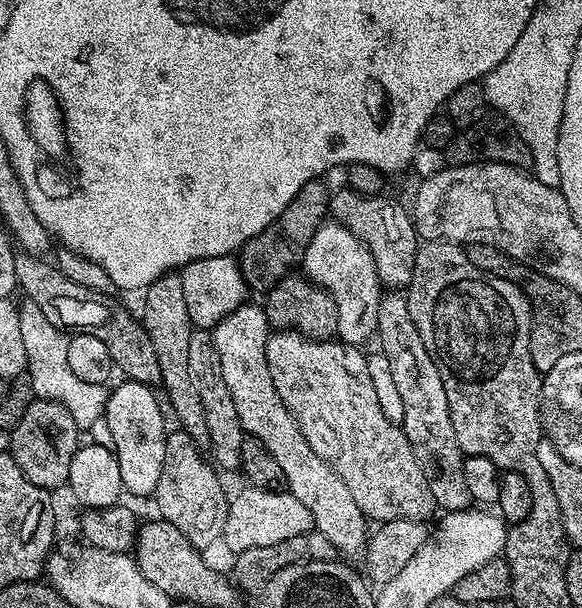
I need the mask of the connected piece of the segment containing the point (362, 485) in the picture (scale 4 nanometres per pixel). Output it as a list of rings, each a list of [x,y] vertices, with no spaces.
[[[275,330],[271,334],[270,340],[266,342],[266,356],[268,357],[268,369],[272,373],[272,385],[276,385],[276,393],[280,393],[284,405],[298,423],[300,433],[304,433],[304,441],[308,441],[308,445],[312,445],[312,453],[316,453],[316,457],[320,457],[328,463],[330,468],[340,477],[340,481],[344,481],[344,485],[348,485],[348,489],[352,492],[352,498],[355,499],[356,505],[360,505],[367,520],[378,523],[387,523],[397,519],[429,520],[429,515],[436,511],[436,504],[432,497],[432,489],[428,489],[428,477],[424,477],[424,469],[420,469],[420,461],[416,461],[416,453],[412,453],[412,445],[408,445],[408,437],[402,431],[401,426],[388,421],[388,417],[384,417],[384,409],[380,409],[380,401],[376,401],[376,389],[372,389],[372,377],[368,377],[367,356],[361,355],[358,351],[361,350],[349,343],[309,339],[299,331]]]

